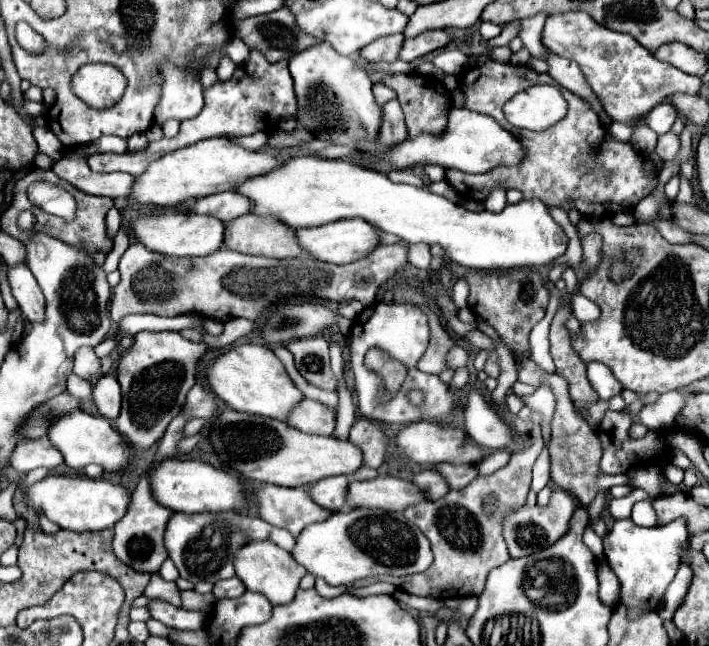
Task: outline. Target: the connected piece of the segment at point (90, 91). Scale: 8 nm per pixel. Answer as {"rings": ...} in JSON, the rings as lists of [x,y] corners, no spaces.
{"rings":[[[85,64],[71,78],[71,90],[93,108],[109,108],[125,92],[125,76],[107,64]]]}

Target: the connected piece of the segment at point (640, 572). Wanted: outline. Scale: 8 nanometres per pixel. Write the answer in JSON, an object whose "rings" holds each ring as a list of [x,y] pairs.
{"rings":[[[615,520],[613,528],[603,540],[605,556],[611,570],[621,582],[621,602],[627,604],[629,616],[635,618],[641,610],[655,610],[667,586],[673,582],[681,564],[683,544],[689,540],[685,520],[675,520],[667,526],[643,528],[633,520]]]}

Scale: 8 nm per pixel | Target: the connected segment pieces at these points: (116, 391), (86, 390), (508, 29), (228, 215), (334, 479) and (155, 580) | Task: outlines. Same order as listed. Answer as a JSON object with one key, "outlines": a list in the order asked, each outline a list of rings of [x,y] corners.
{"outlines":[[[[105,374],[93,388],[93,400],[101,416],[115,420],[121,408],[121,386],[113,374]]],[[[69,374],[67,378],[67,390],[73,392],[73,396],[77,396],[79,400],[89,400],[91,398],[91,386],[87,386],[87,380],[81,380],[81,376],[77,378],[75,374]]],[[[513,20],[513,22],[507,22],[505,26],[503,26],[503,32],[496,38],[493,38],[488,41],[488,48],[489,48],[489,55],[491,55],[491,52],[493,48],[499,47],[499,46],[507,46],[515,36],[517,36],[517,32],[519,32],[519,22],[517,20]]],[[[219,192],[219,194],[211,194],[207,198],[199,198],[195,202],[195,212],[199,214],[209,214],[209,216],[217,216],[223,222],[235,220],[243,214],[253,212],[253,202],[247,200],[247,196],[239,194],[239,192]]],[[[345,474],[329,476],[329,478],[323,478],[317,484],[313,484],[309,494],[319,506],[333,510],[333,512],[339,512],[345,508],[347,484],[349,484],[349,476],[345,476]]],[[[151,574],[151,582],[149,582],[149,586],[145,588],[145,596],[167,600],[169,604],[173,604],[173,606],[177,606],[177,608],[181,606],[177,584],[163,580],[159,574]]]]}

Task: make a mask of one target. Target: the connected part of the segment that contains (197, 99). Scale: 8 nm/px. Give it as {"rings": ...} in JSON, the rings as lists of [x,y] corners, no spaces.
{"rings":[[[161,62],[163,72],[163,96],[155,108],[155,122],[163,124],[171,118],[187,120],[201,112],[203,108],[203,88],[201,82],[187,70],[175,68],[173,64]]]}

